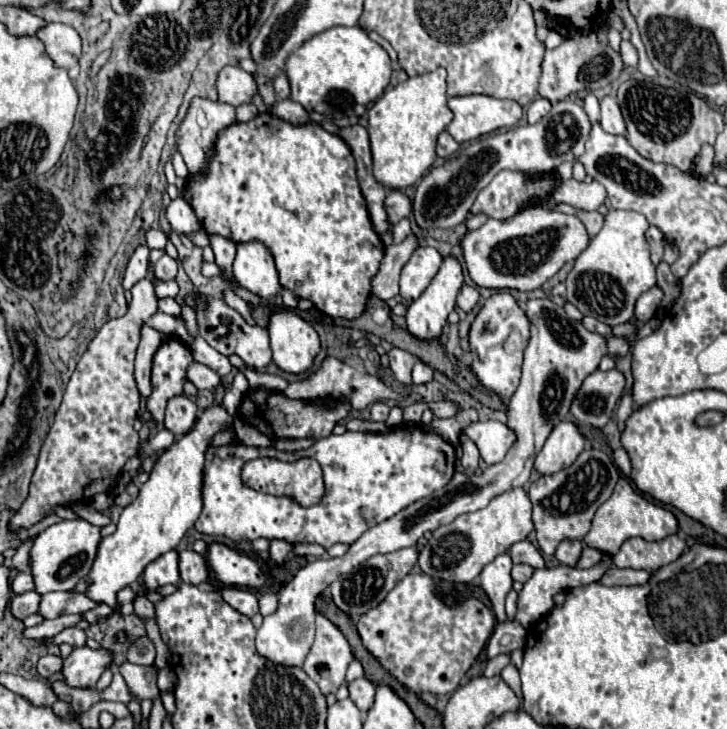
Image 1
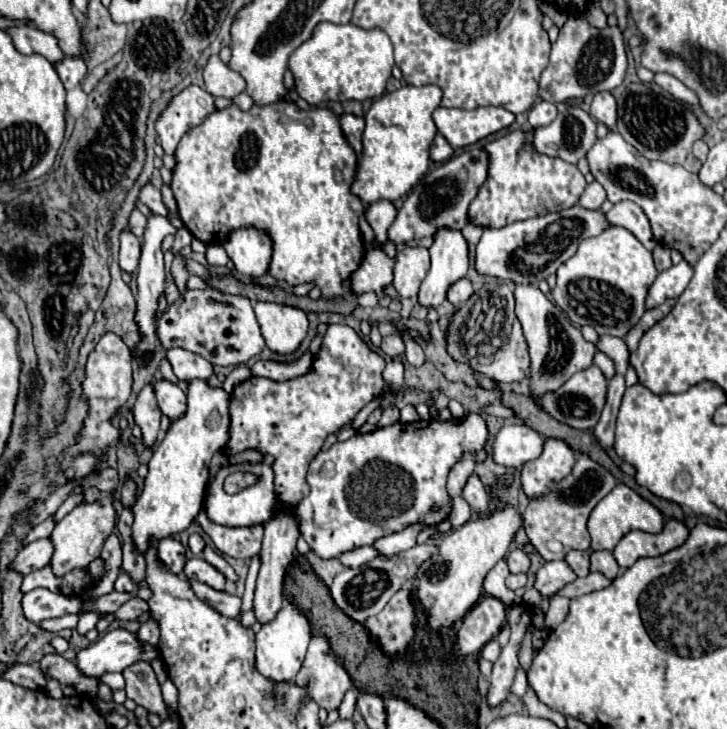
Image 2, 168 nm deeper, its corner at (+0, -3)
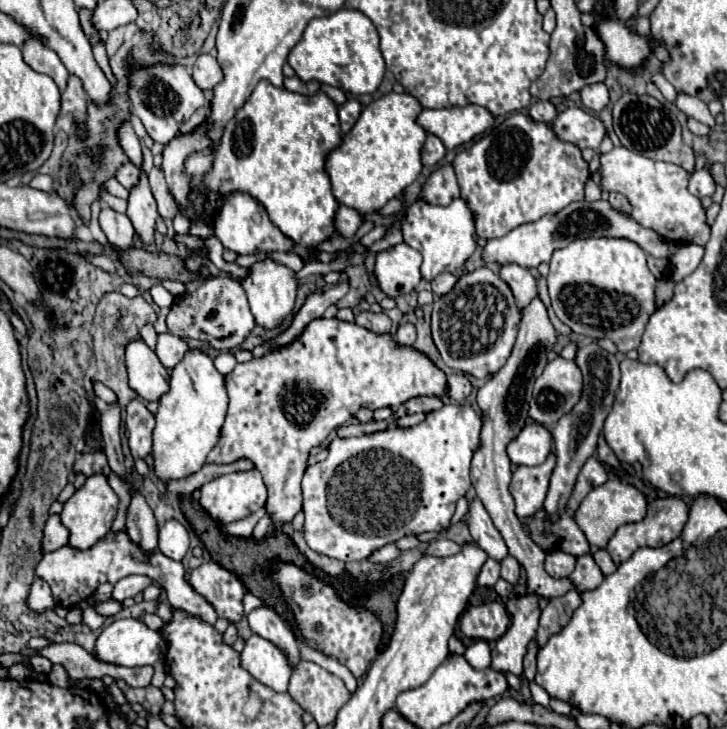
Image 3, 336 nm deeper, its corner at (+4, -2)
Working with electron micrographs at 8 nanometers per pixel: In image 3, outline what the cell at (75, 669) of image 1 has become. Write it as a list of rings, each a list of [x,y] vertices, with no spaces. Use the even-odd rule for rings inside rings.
[[[116,619],[104,631],[100,633],[96,641],[96,657],[114,663],[114,665],[124,665],[124,667],[142,667],[142,665],[154,665],[156,661],[164,659],[168,649],[168,641],[164,639],[162,631],[150,629],[144,621],[140,619]]]

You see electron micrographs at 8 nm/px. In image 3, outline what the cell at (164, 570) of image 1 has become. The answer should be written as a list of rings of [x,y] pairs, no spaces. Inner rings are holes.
[[[170,519],[166,521],[166,525],[160,529],[160,541],[158,541],[158,549],[174,559],[174,561],[182,561],[182,557],[186,555],[190,547],[190,541],[188,541],[188,531],[186,527],[176,521],[176,519]]]

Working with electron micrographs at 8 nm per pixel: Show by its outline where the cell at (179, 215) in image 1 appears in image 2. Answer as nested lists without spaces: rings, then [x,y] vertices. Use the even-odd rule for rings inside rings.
[[[148,184],[142,192],[140,192],[140,200],[154,212],[154,214],[158,214],[158,216],[164,216],[164,218],[168,218],[170,216],[170,210],[168,210],[168,206],[162,202],[162,196],[160,196],[160,192],[158,190],[154,190],[154,186],[152,184]]]

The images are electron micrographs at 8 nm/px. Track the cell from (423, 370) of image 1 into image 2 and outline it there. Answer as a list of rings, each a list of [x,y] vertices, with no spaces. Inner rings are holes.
[[[406,338],[404,342],[406,342],[406,358],[408,358],[408,362],[414,368],[420,368],[424,364],[424,352],[422,352],[420,344],[416,340],[412,340],[412,338]]]

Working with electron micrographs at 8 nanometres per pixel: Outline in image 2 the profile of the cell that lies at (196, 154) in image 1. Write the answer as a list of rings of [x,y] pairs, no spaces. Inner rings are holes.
[[[188,86],[186,90],[182,90],[156,122],[162,148],[166,148],[168,154],[176,150],[180,140],[192,128],[200,126],[212,112],[216,112],[214,96],[204,88]]]

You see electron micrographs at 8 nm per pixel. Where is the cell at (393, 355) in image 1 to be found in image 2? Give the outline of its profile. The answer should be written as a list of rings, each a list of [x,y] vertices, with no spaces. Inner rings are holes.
[[[392,334],[382,340],[382,352],[390,358],[402,358],[404,354],[404,340],[400,334]]]

